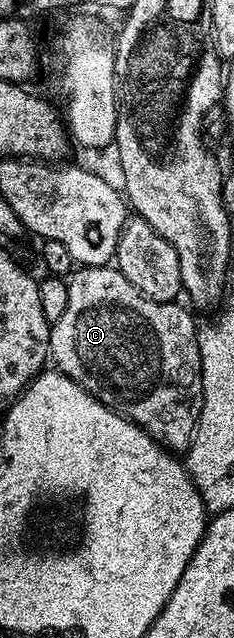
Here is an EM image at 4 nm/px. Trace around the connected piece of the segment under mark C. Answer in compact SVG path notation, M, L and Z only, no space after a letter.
M112 264L105 266L81 265L67 279L67 283L68 299L66 300L66 312L62 312L62 316L57 322L51 323L52 331L48 337L48 349L55 369L60 370L66 376L70 376L70 380L78 383L86 393L95 396L102 405L110 407L111 410L118 411L123 418L129 418L135 426L141 426L164 449L173 452L187 451L188 447L192 444L192 437L196 434L196 425L200 419L202 404L204 403L202 364L200 363L200 349L198 348L198 340L196 339L198 322L192 319L191 312L193 313L193 311L187 305L184 305L185 307L180 306L181 303L179 301L155 302L146 296L142 296L142 292L138 292L138 288L134 288L134 284L130 284L130 280L126 280L126 276L122 276L122 272Z

